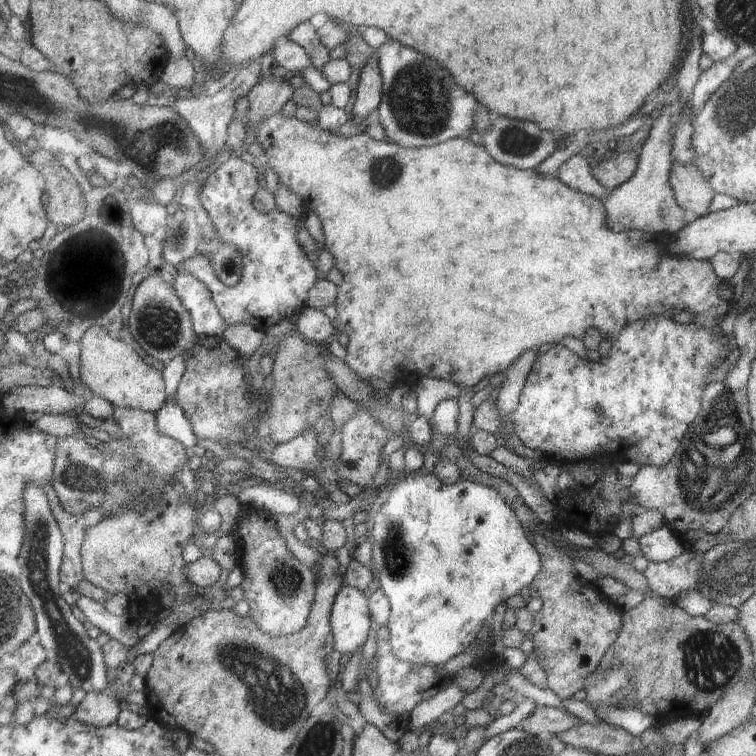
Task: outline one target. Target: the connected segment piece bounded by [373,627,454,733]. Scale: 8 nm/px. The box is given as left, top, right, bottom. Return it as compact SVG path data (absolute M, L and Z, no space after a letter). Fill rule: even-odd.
M380 627L376 634L376 640L378 650L373 670L377 674L377 687L373 691L374 697L381 712L393 716L405 733L409 730L411 711L415 710L421 702L439 694L443 688L445 690L450 688L454 678L449 674L439 674L436 666L417 666L417 664L397 659L392 650L392 633L387 627Z

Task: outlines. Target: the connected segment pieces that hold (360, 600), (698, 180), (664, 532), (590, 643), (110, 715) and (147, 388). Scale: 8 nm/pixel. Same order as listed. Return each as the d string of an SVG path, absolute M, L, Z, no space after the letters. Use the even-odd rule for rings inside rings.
M353 586L341 588L332 610L332 634L339 653L351 656L367 642L372 622L368 598Z
M672 162L668 182L677 206L691 212L693 218L705 216L711 211L709 206L714 196L713 190L691 163Z
M666 525L642 535L637 539L641 556L652 562L664 562L677 558L681 552L684 552L678 535Z
M537 534L537 548L541 548L543 558L558 558L543 561L541 573L532 585L533 593L543 601L542 609L534 616L533 629L526 635L527 640L533 642L535 658L539 666L547 674L546 688L553 690L561 700L571 699L573 694L584 690L585 680L600 668L609 650L616 643L621 634L624 623L624 611L615 602L608 599L600 590L596 582L583 582L573 566L574 559L570 557L562 546L545 542L543 536Z
M111 690L107 692L91 692L80 702L74 712L75 718L95 726L95 728L107 728L117 724L119 712L124 708L124 702L117 702Z
M94 325L85 332L80 343L80 379L94 394L115 407L159 413L167 403L168 392L162 371L145 364L141 356L121 339L109 336L109 331Z

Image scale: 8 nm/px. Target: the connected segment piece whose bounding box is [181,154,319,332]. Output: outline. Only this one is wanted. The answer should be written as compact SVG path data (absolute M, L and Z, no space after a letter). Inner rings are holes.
M232 154L216 171L211 172L201 188L201 202L215 228L215 234L243 254L245 274L241 283L231 288L225 286L217 277L213 260L207 254L191 256L181 271L207 284L226 325L247 322L264 332L269 326L297 311L300 315L309 307L309 290L319 279L313 257L306 254L301 246L300 232L304 227L301 218L293 218L278 209L265 214L255 208L261 171L259 164L250 164Z

